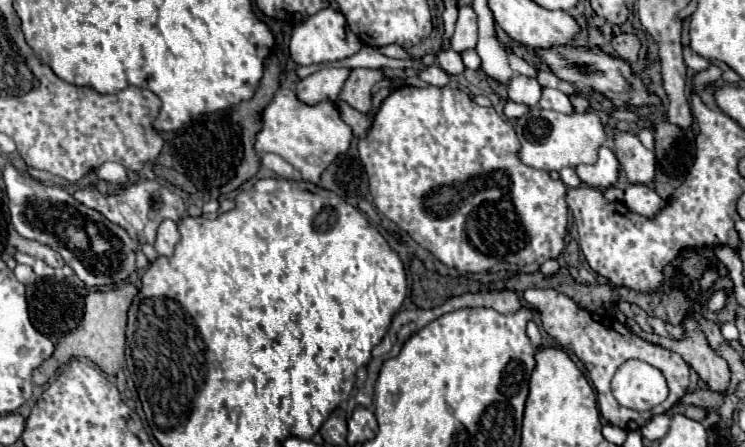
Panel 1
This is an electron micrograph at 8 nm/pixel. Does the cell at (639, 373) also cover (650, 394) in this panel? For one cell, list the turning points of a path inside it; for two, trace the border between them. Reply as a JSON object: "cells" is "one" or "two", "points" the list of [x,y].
{"cells":"one","points":[[646,385]]}

